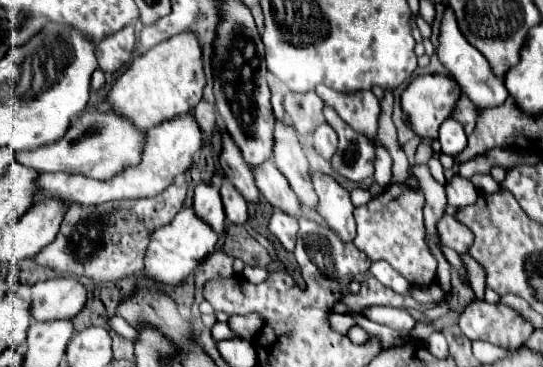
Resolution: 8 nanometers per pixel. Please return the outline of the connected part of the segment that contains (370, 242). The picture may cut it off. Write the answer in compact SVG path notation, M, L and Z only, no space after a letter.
M391 183L385 193L373 197L367 205L355 209L357 237L355 247L361 249L369 259L385 259L397 269L411 285L431 285L435 281L437 263L423 243L423 207L425 195L421 189L411 189L405 183Z

